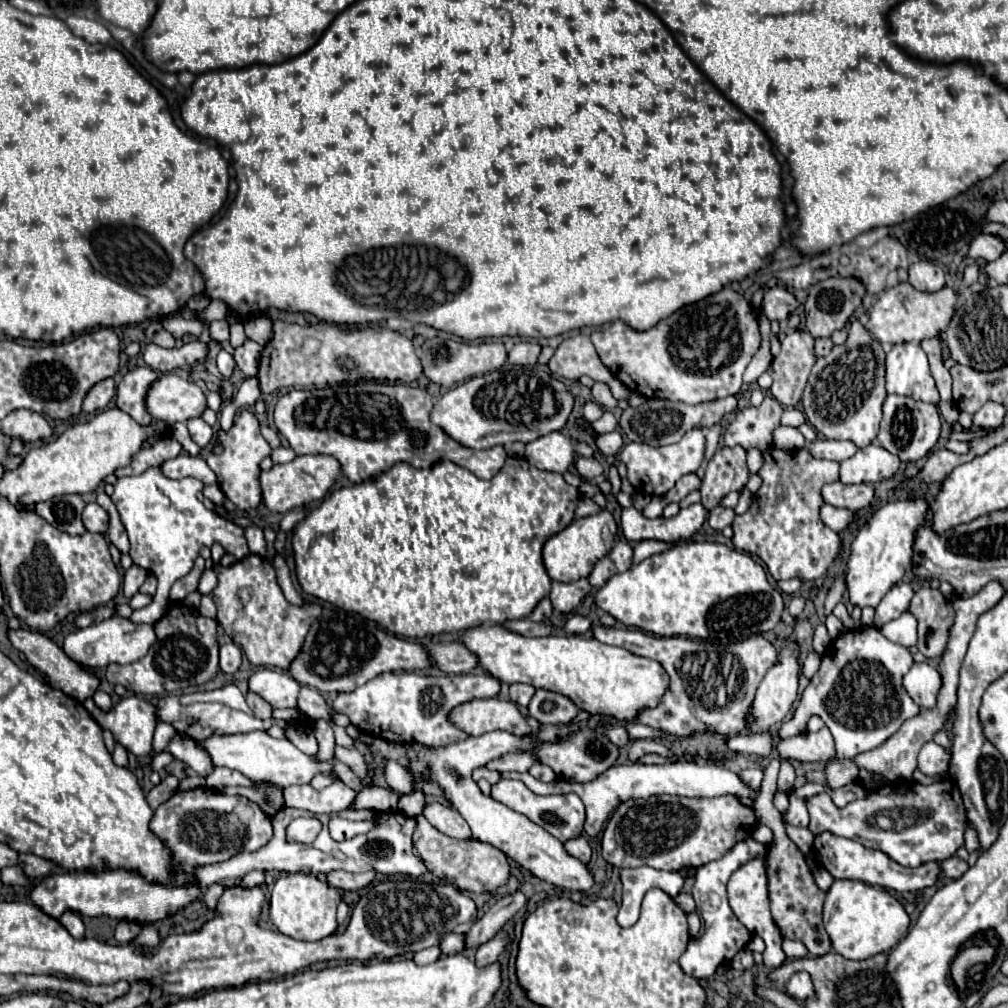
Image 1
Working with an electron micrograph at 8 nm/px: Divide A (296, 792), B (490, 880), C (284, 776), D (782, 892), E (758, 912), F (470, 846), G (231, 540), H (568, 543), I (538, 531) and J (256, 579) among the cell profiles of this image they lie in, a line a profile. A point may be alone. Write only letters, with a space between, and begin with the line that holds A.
A
B F
C
D
E
G
H
I
J

